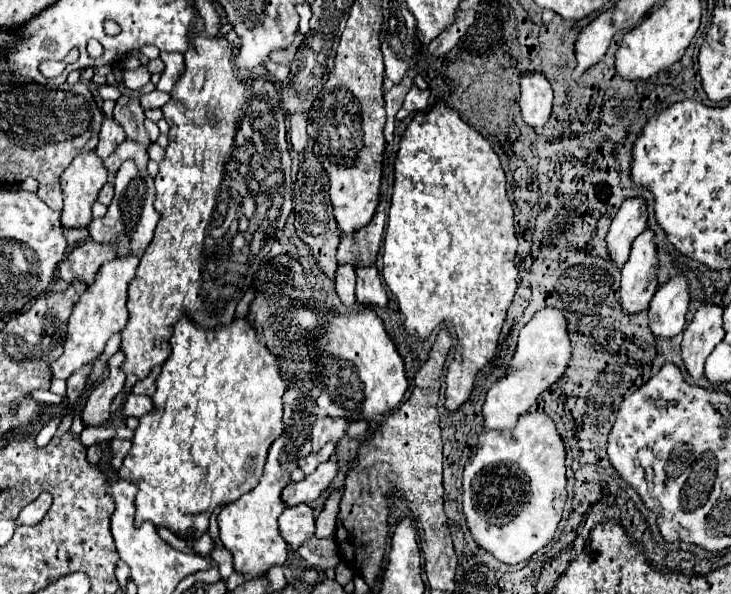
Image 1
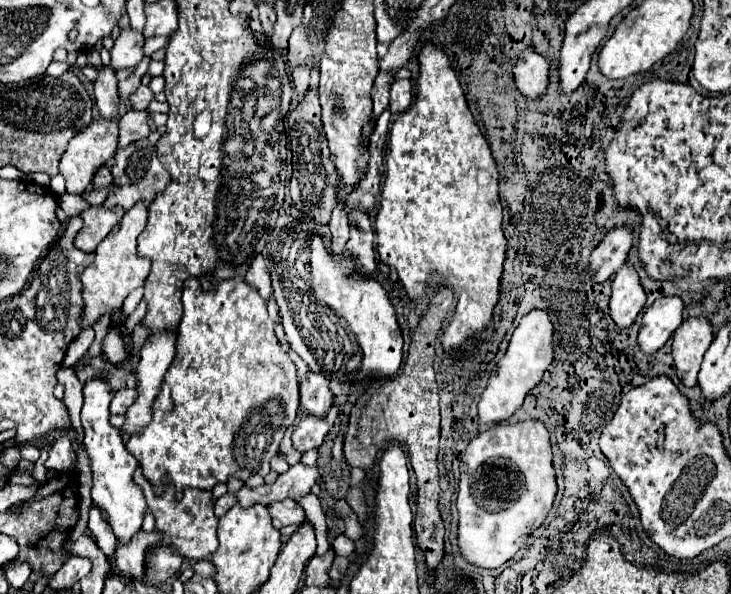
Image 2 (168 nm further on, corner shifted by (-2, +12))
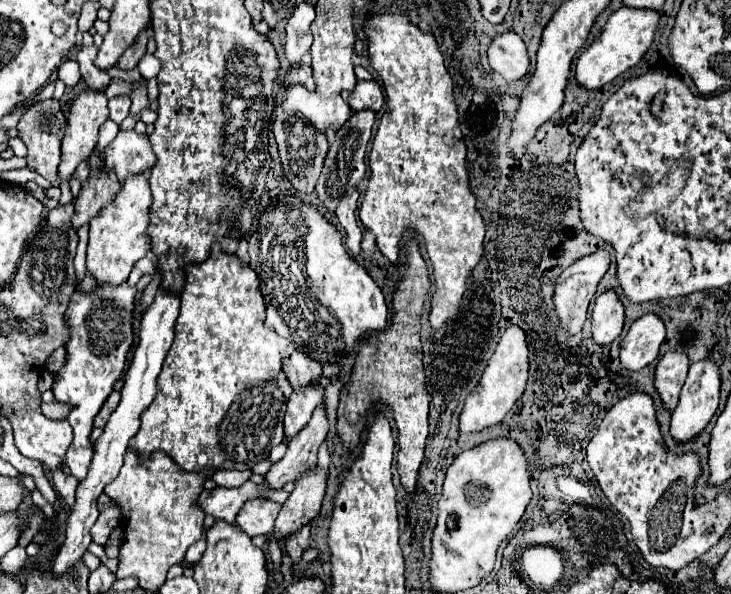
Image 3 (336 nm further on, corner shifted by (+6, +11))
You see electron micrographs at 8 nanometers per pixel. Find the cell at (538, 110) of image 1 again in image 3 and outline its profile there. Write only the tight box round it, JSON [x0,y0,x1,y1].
[488,31,530,83]

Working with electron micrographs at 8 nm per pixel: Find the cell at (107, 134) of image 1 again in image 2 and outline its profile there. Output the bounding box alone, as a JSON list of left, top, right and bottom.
[94,66,118,120]

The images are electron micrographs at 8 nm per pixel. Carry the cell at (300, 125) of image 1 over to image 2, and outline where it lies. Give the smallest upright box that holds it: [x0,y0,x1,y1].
[292,66,310,96]

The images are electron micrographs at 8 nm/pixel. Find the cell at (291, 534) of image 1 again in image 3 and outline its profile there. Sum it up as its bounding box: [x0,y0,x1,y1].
[236,499,280,537]

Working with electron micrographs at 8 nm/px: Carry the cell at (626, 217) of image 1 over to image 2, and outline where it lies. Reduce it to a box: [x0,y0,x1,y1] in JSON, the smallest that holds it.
[586,226,632,284]

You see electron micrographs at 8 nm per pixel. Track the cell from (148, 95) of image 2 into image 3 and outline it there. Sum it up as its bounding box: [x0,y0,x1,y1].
[108,95,132,125]

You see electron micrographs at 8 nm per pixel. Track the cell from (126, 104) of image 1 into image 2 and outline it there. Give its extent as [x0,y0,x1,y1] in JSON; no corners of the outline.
[116,56,150,102]

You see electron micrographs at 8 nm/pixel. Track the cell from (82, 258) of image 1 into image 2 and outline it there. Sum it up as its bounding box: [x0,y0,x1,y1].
[74,206,122,252]

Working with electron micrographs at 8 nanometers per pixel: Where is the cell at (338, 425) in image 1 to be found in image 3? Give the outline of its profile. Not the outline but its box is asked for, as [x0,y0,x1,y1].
[284,351,322,389]

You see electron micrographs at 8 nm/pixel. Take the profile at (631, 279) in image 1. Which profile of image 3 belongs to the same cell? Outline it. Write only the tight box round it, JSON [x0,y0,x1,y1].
[592,289,624,345]

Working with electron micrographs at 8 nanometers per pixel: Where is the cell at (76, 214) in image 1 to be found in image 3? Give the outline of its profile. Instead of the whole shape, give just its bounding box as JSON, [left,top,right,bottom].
[58,93,108,181]

